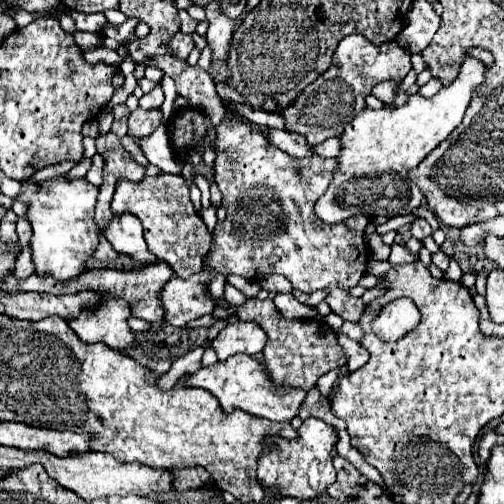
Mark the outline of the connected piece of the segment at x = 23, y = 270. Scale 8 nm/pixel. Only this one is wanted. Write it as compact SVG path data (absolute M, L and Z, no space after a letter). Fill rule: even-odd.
M23 247L19 257L17 257L17 263L15 263L15 269L13 269L13 275L23 281L27 279L29 275L33 273L33 263L31 263L31 249L29 247Z

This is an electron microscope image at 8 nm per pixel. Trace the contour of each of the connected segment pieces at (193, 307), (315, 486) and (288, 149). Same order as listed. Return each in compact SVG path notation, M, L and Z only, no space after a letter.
M205 275L191 277L191 279L173 277L173 281L165 285L165 293L163 293L165 321L177 327L183 327L187 321L211 313L215 305L205 295L207 283L209 283L209 277Z
M309 417L297 429L297 435L299 437L295 439L271 437L271 447L265 449L259 457L257 479L261 485L281 489L281 495L285 497L297 497L299 501L303 501L325 493L325 487L335 481L333 455L335 455L337 431L325 421Z
M269 129L269 143L277 145L281 151L293 157L311 157L315 153L313 147L305 141L305 137L283 129Z

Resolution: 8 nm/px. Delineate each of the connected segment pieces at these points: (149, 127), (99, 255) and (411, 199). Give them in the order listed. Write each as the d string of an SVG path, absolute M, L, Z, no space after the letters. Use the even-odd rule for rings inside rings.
M137 107L131 111L129 117L129 135L131 137L141 137L141 135L151 135L163 121L161 109L141 109Z
M102 234L99 235L99 245L93 253L93 257L103 261L103 259L115 259L117 252L113 250L111 243Z
M465 57L457 79L437 95L423 97L415 93L409 95L405 105L395 109L363 109L343 131L343 153L337 157L339 171L325 195L315 203L315 215L327 225L335 225L357 213L393 217L413 213L421 207L423 193L413 183L401 181L409 169L417 167L461 123L473 93L483 81L485 63L477 57Z

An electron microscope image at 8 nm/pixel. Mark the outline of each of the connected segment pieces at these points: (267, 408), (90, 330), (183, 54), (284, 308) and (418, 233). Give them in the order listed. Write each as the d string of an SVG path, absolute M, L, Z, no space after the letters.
M237 353L237 355L229 357L227 361L217 361L211 367L201 367L197 373L193 373L187 379L187 385L211 391L217 397L217 401L221 403L225 413L231 413L233 409L241 409L245 413L265 417L269 421L293 419L299 411L299 405L305 399L305 393L301 393L301 389L297 389L297 391L295 389L277 389L273 385L273 381L269 379L267 371L263 369L263 365L245 353Z
M109 299L97 313L85 313L77 321L69 321L71 329L85 343L105 343L113 349L131 349L137 347L137 333L127 325L131 317L129 303L123 299Z
M175 33L163 47L165 47L165 51L167 53L171 53L173 57L179 57L179 59L187 59L187 55L191 53L191 49L193 49L193 39L191 39L191 35L183 35L183 33Z
M291 293L277 294L273 302L286 319L314 319L318 316L315 307L299 303Z
M417 217L417 219L411 223L411 235L423 241L425 237L431 235L431 227L429 227L429 223L427 223L423 217Z

